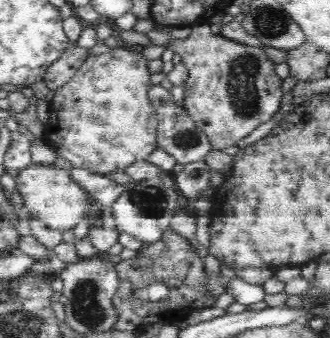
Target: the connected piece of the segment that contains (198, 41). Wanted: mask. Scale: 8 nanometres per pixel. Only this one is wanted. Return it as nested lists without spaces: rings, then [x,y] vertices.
[[[209,22],[194,26],[187,38],[171,39],[165,47],[179,54],[187,67],[189,76],[183,85],[185,98],[182,107],[190,114],[197,130],[207,135],[213,151],[224,151],[236,146],[237,142],[246,138],[257,126],[271,120],[281,109],[283,79],[277,75],[277,63],[267,57],[265,49],[229,40],[220,34],[215,35],[211,33]]]

